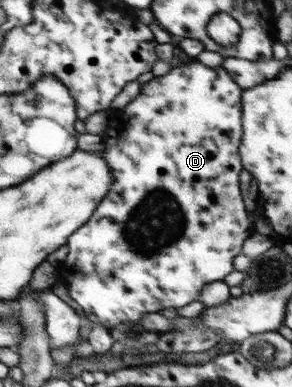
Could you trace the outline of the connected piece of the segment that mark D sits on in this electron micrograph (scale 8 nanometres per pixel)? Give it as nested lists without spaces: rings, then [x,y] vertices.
[[[188,63],[183,67],[175,67],[168,75],[157,76],[147,84],[140,87],[139,94],[126,104],[123,115],[112,120],[109,132],[104,136],[106,149],[103,155],[107,158],[111,169],[114,170],[114,183],[110,194],[95,210],[94,216],[79,228],[68,241],[69,252],[67,257],[55,266],[60,273],[60,282],[67,288],[67,294],[86,314],[92,323],[99,323],[106,327],[117,327],[121,323],[132,323],[139,328],[141,315],[145,311],[158,312],[161,309],[185,307],[193,301],[199,301],[203,287],[213,281],[221,281],[227,273],[233,271],[231,259],[239,253],[241,243],[249,237],[249,219],[245,215],[241,203],[241,189],[237,183],[237,175],[241,171],[239,165],[239,129],[241,129],[241,103],[239,95],[241,88],[235,81],[227,79],[229,75],[221,69],[209,69],[203,63]]]

